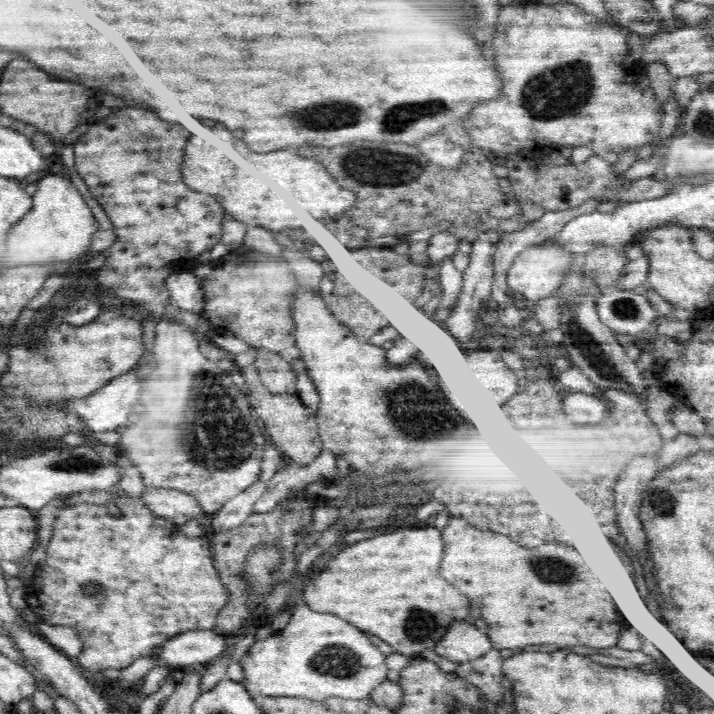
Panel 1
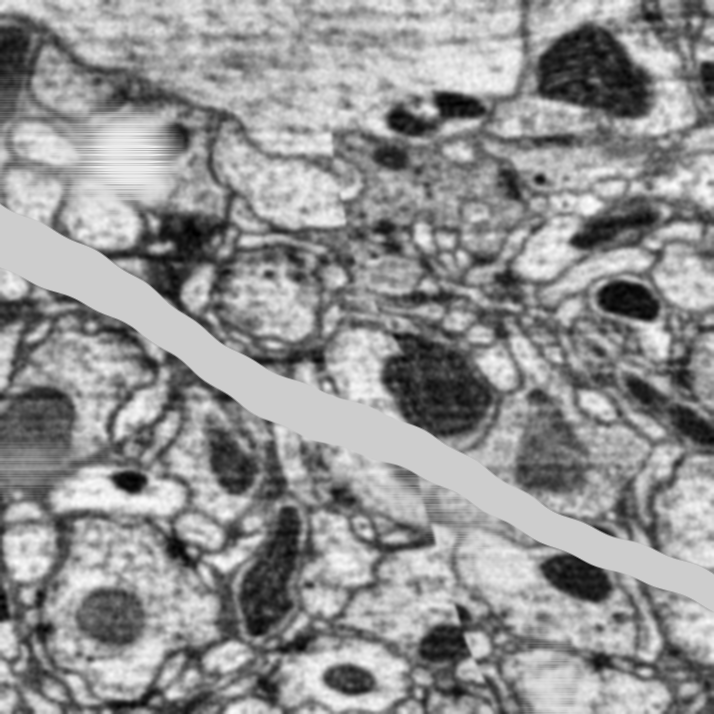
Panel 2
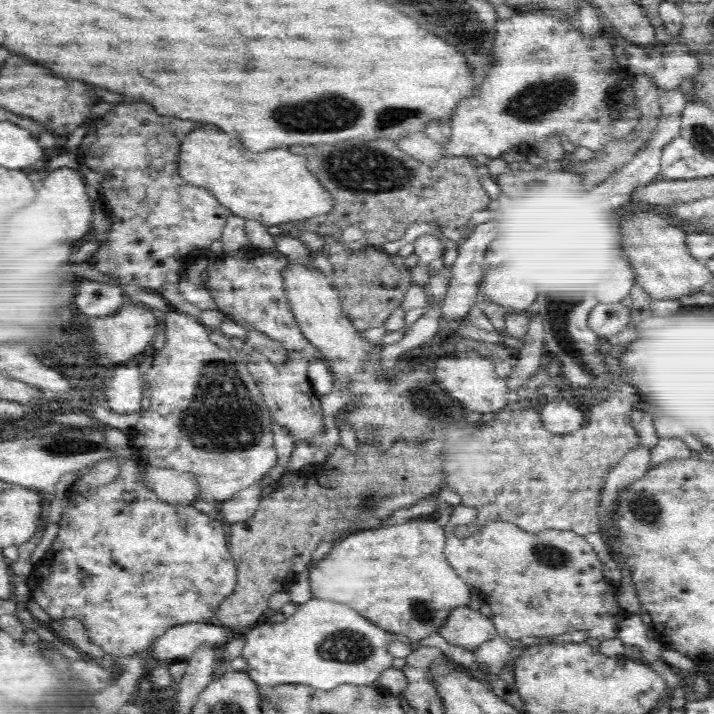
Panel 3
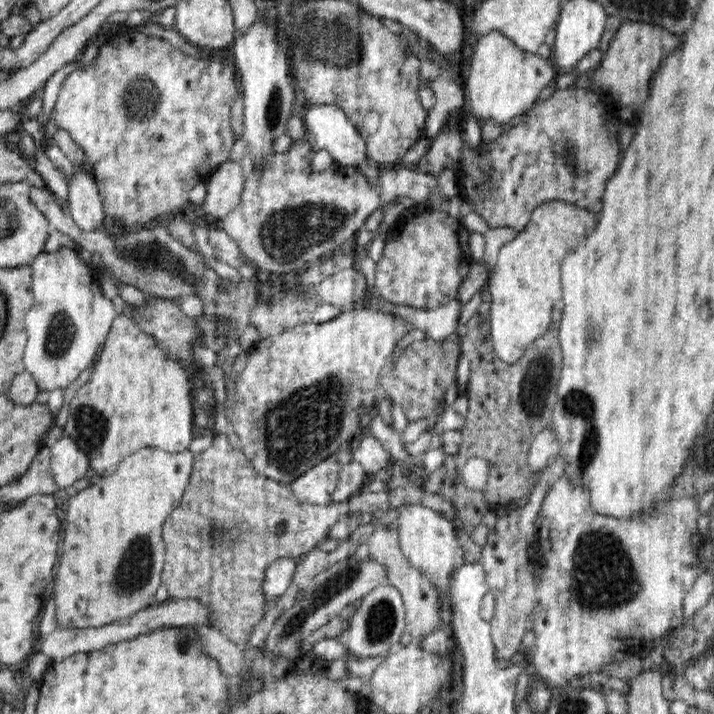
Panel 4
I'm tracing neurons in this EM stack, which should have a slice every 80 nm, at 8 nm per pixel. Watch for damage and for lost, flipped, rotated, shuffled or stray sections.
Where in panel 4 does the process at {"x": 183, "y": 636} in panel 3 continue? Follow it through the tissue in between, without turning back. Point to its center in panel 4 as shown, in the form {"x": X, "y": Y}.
{"x": 86, "y": 208}

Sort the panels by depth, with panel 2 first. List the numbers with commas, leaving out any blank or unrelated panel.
2, 4, 1, 3

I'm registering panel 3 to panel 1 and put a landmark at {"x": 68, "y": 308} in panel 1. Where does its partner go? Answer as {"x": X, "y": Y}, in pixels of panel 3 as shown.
{"x": 81, "y": 296}

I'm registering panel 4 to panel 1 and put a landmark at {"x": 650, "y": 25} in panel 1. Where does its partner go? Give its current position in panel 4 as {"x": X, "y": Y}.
{"x": 670, "y": 658}

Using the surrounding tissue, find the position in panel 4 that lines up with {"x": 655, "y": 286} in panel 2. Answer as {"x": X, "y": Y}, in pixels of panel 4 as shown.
{"x": 390, "y": 653}

